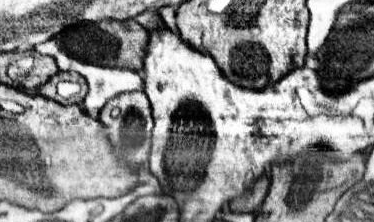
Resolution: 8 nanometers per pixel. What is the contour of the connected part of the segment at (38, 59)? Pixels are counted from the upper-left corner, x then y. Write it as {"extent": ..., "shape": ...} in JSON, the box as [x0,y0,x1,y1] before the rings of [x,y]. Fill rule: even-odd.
{"extent":[31,53,59,83],"shape":[[[33,53],[35,55],[35,69],[31,71],[33,73],[33,79],[35,79],[35,75],[37,75],[37,79],[41,81],[41,83],[47,83],[49,81],[49,71],[53,71],[53,73],[57,73],[59,71],[57,65],[55,65],[55,59],[53,57],[49,57],[49,55],[39,55],[39,53]]]}

